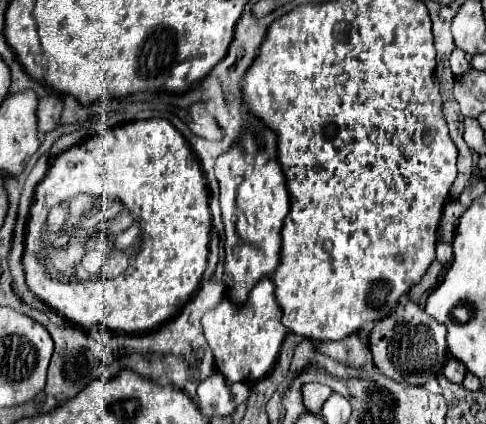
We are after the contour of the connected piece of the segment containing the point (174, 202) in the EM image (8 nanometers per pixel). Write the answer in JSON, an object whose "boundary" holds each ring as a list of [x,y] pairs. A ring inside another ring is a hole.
{"boundary":[[[162,118],[128,122],[128,124],[116,126],[112,130],[94,134],[92,138],[88,138],[88,140],[68,148],[60,156],[56,156],[50,170],[46,172],[44,180],[36,186],[34,204],[30,208],[30,218],[28,218],[28,226],[26,226],[24,254],[22,254],[26,286],[36,298],[40,298],[44,304],[48,304],[56,314],[64,316],[66,320],[70,320],[86,330],[92,326],[104,326],[106,330],[116,332],[116,334],[142,334],[142,332],[154,330],[156,326],[160,326],[166,320],[180,314],[184,304],[194,296],[194,292],[200,284],[200,278],[206,270],[210,230],[212,230],[212,216],[210,216],[210,208],[208,208],[208,184],[204,178],[200,160],[194,154],[194,150],[190,148],[190,144],[184,140],[184,136],[168,120],[162,120]]]}

